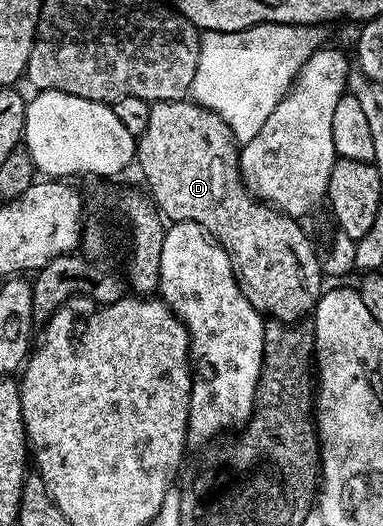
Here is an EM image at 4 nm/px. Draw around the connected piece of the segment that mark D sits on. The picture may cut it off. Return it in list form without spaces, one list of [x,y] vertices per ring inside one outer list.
[[[178,99],[152,103],[149,109],[149,125],[145,133],[137,136],[135,151],[137,168],[143,174],[151,190],[149,199],[160,216],[171,223],[196,223],[201,225],[229,257],[229,265],[241,293],[260,315],[288,325],[298,324],[312,314],[319,296],[325,290],[321,259],[315,256],[315,247],[303,232],[303,223],[276,211],[269,203],[255,198],[243,184],[239,174],[240,148],[231,138],[231,130],[212,111],[194,101]]]

